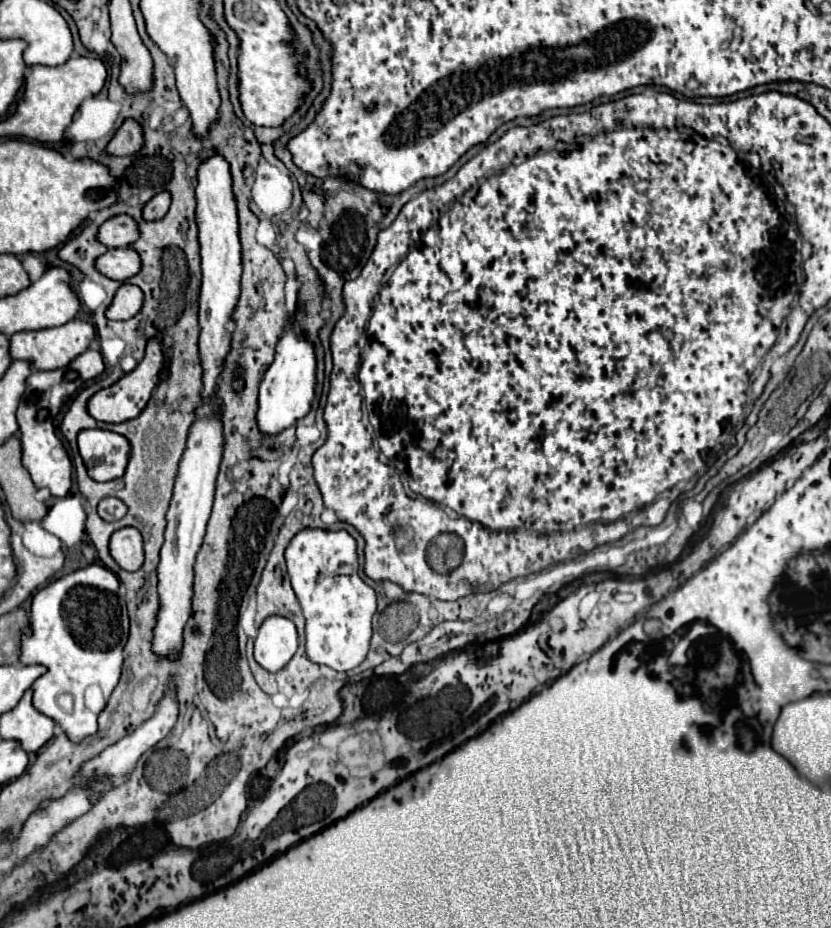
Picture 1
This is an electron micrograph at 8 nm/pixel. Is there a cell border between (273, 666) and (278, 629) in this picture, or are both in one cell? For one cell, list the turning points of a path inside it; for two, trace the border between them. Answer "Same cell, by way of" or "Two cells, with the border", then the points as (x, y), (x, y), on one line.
Same cell, by way of (273, 648)

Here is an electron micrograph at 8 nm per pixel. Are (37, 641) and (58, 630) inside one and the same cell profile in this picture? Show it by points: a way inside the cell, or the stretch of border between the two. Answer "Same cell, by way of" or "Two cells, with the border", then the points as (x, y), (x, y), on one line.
Same cell, by way of (43, 648)

